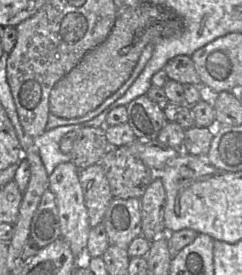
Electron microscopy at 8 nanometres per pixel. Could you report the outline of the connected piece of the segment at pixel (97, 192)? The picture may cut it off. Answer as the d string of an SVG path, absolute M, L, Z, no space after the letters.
M99 164L80 169L79 182L83 190L89 224L93 228L102 223L107 208L114 197L105 173Z

